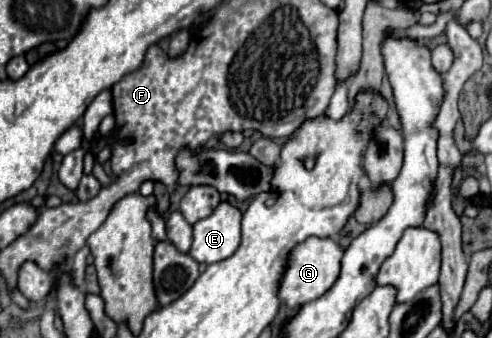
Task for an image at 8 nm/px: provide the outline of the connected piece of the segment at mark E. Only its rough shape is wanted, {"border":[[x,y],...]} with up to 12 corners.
{"border":[[222,202],[194,224],[188,254],[200,264],[230,258],[242,214]]}

